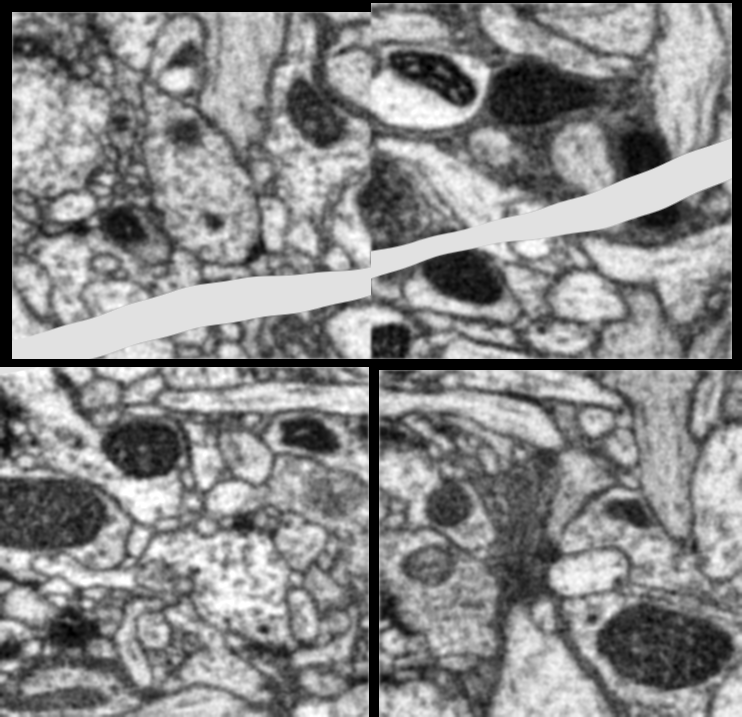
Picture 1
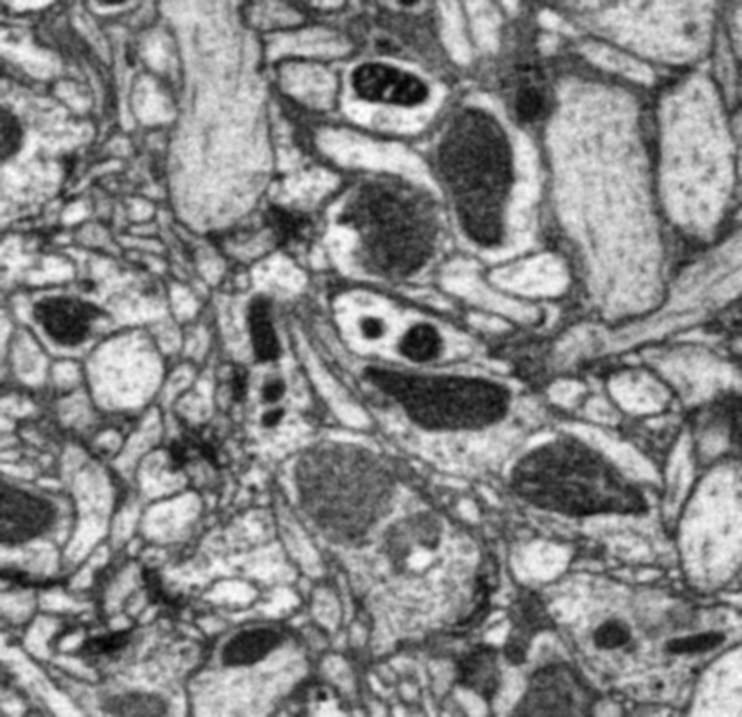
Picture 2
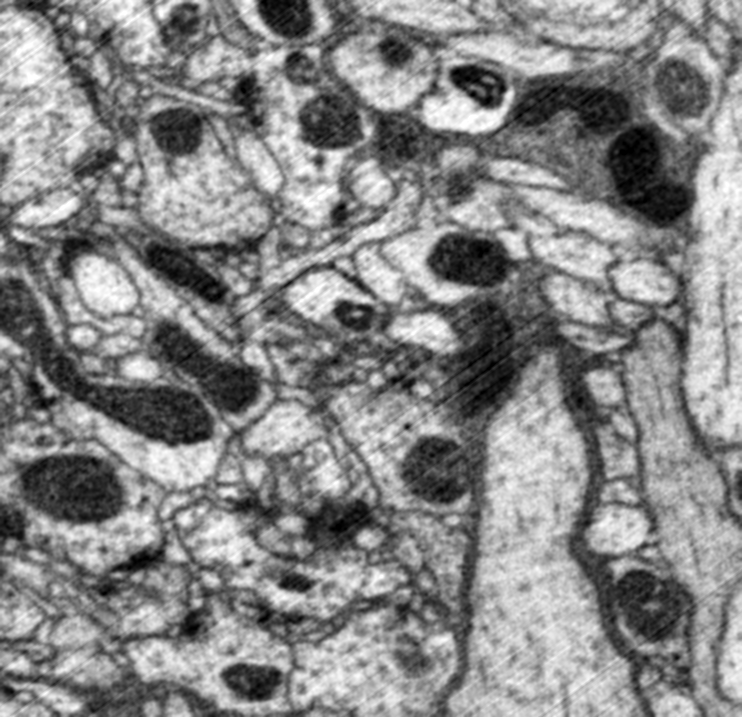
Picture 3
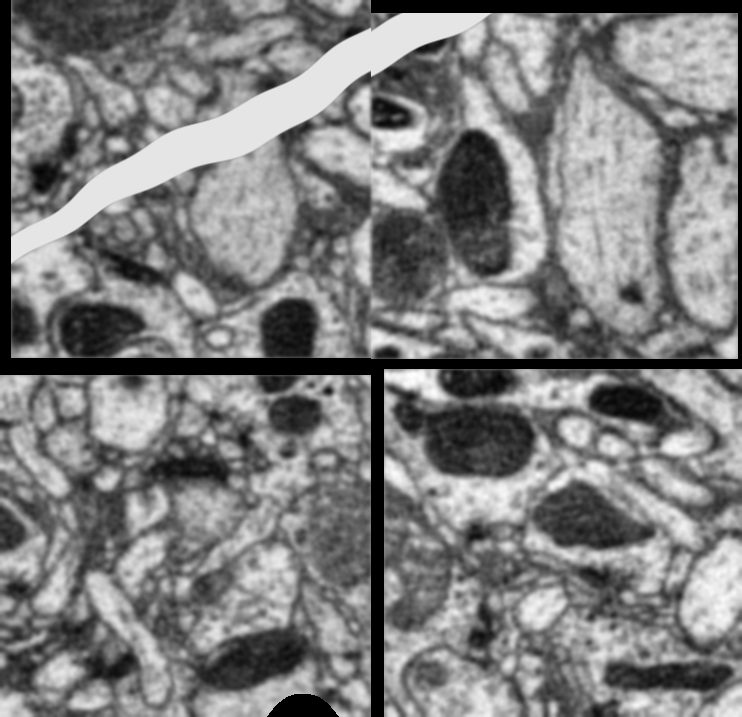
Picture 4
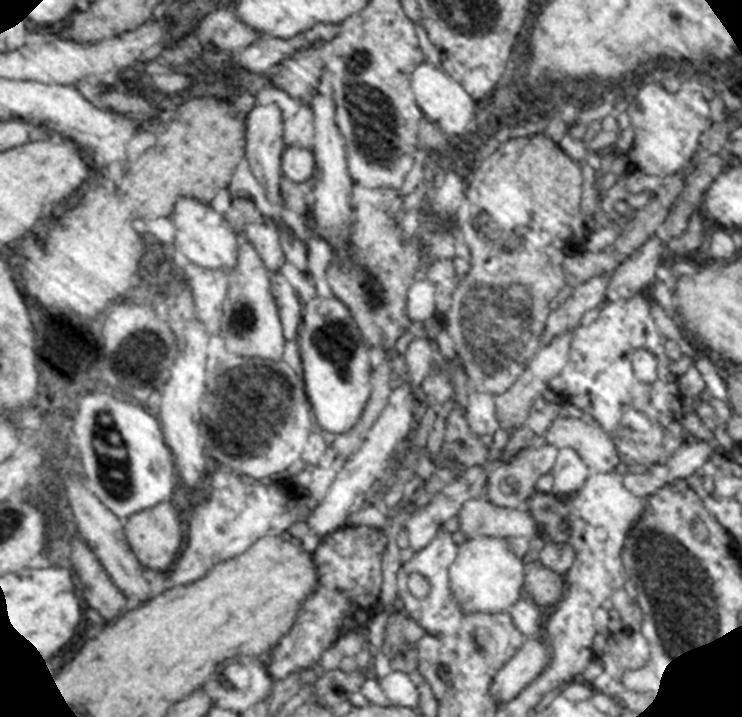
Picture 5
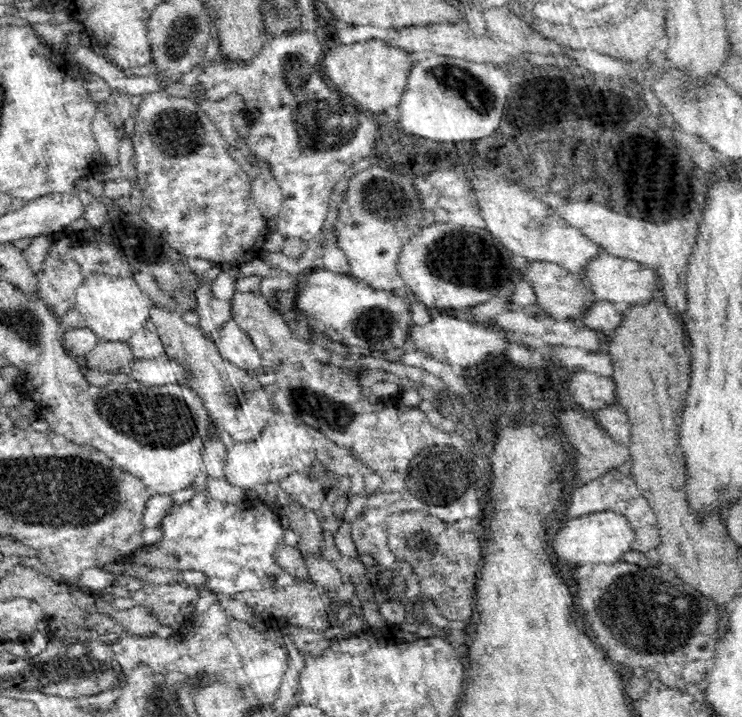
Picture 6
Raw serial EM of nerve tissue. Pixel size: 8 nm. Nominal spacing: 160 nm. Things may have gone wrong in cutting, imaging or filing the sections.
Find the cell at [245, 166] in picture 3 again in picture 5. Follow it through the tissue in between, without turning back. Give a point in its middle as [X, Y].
[392, 426]

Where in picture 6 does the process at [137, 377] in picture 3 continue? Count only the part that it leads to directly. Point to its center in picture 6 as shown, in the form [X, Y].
[161, 370]

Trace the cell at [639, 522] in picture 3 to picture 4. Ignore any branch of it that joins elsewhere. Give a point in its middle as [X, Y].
[541, 608]

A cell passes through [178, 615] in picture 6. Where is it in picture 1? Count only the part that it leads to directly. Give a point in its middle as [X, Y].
[154, 631]

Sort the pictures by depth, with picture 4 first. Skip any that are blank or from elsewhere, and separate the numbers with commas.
4, 2, 5, 1, 6, 3

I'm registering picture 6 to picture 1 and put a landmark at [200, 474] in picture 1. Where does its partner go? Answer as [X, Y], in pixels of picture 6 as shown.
[199, 450]

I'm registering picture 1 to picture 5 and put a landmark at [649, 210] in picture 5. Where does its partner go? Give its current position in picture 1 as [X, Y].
[352, 697]

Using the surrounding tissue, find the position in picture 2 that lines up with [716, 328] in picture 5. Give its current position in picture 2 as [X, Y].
[228, 674]

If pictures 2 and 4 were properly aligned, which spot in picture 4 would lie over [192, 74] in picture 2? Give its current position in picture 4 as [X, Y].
[204, 50]

